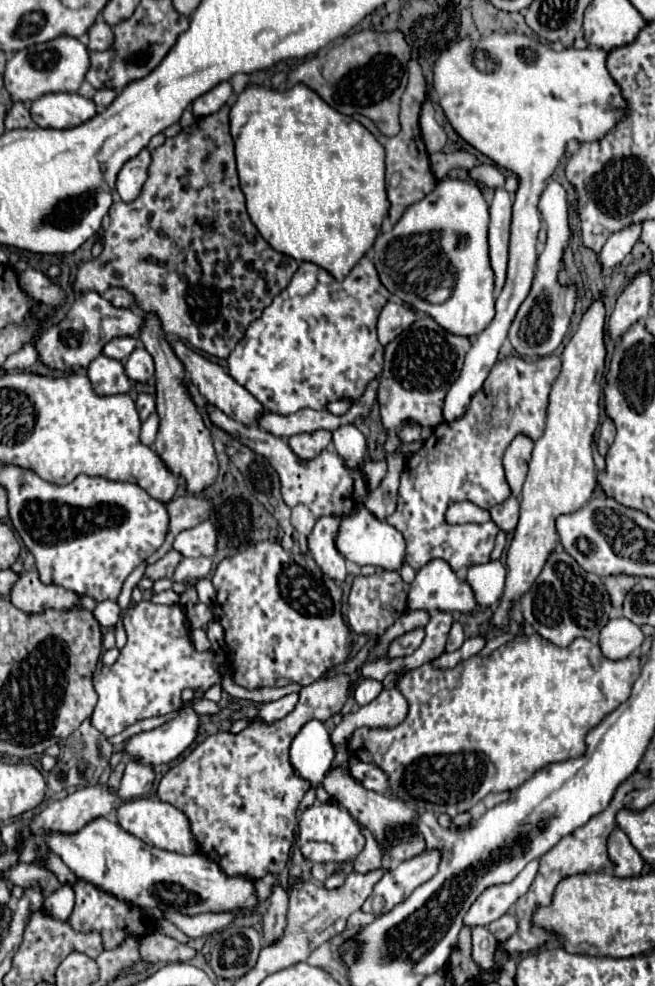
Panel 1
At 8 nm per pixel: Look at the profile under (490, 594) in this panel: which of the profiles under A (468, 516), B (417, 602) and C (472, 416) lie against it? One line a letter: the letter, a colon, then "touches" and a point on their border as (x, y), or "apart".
A: apart
B: touches (473, 594)
C: touches (479, 563)

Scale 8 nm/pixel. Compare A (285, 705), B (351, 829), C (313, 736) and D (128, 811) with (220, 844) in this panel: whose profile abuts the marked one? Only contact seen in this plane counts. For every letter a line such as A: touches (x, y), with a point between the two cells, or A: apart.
A: touches (280, 718)
B: touches (296, 827)
C: touches (290, 746)
D: touches (185, 816)

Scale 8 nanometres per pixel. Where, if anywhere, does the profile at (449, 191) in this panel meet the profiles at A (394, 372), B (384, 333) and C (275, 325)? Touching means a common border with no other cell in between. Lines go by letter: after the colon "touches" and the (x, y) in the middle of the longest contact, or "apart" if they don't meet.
A: touches (445, 328)
B: touches (407, 305)
C: touches (379, 277)

